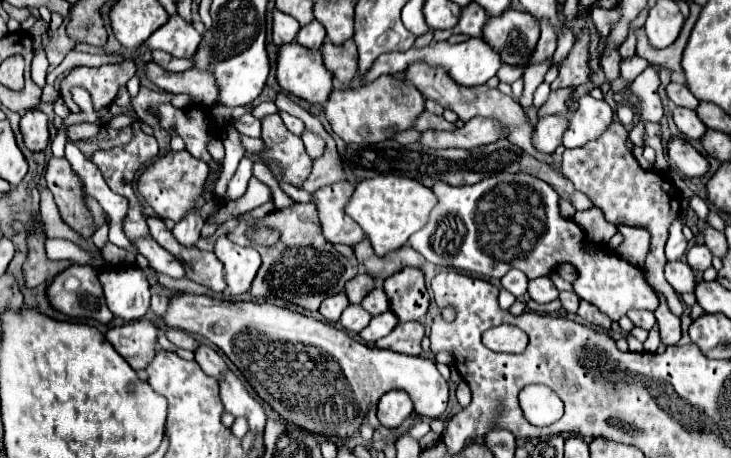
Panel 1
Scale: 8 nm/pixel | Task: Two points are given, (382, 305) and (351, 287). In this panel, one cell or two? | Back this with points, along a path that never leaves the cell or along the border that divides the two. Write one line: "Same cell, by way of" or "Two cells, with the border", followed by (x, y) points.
Two cells, with the border (361, 305), (362, 300), (375, 288), (376, 282)

